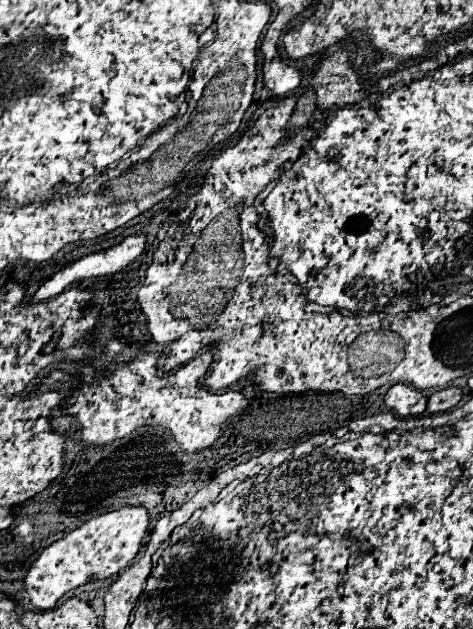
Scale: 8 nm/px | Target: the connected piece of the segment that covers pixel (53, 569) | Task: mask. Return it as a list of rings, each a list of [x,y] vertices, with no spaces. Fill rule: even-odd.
[[[122,507],[86,521],[68,537],[48,545],[24,577],[24,591],[28,593],[30,603],[36,609],[52,609],[70,589],[76,589],[90,579],[106,579],[122,571],[138,553],[146,537],[146,529],[148,513],[144,507]]]

